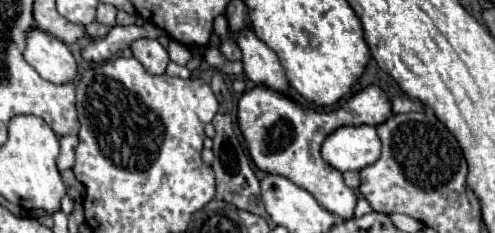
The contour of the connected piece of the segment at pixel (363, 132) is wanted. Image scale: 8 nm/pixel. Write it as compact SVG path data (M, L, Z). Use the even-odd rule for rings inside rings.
M343 126L323 144L323 160L339 172L361 170L379 160L381 142L375 126Z

